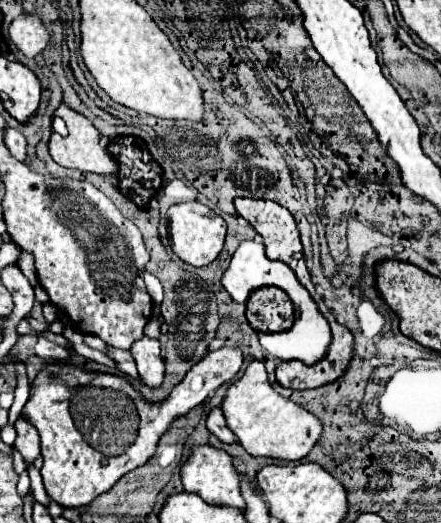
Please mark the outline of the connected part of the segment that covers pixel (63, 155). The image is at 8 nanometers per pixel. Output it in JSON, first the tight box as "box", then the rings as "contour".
{"box":[49,103,117,177],"contour":[[[65,103],[55,111],[57,117],[61,117],[67,125],[67,131],[69,135],[67,137],[61,137],[57,133],[51,135],[51,141],[49,141],[49,151],[51,151],[51,157],[57,165],[61,167],[69,167],[69,169],[79,169],[79,171],[87,171],[87,173],[97,173],[97,175],[107,175],[107,177],[115,177],[117,175],[117,161],[115,157],[111,157],[111,153],[107,149],[103,149],[99,145],[99,131],[95,129],[95,125],[83,117],[81,113],[69,109]]]}

